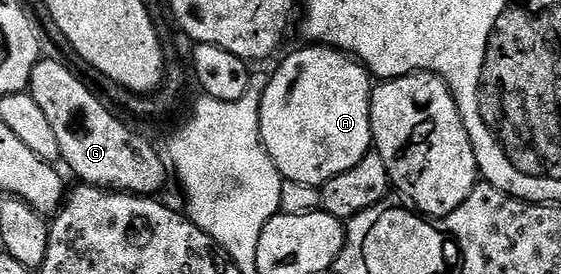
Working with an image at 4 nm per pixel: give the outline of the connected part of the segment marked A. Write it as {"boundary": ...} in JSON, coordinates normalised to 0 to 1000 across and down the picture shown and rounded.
{"boundary":[[[544,168],[522,190],[488,259],[465,365],[465,515],[503,646],[517,675],[570,690],[597,635],[626,620],[665,540],[661,358],[668,318],[661,266],[619,190],[578,168]]]}

